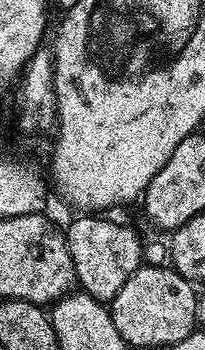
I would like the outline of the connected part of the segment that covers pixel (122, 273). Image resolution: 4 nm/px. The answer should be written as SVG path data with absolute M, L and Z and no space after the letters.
M80 215L66 228L68 250L74 259L77 286L94 298L95 301L110 303L126 279L138 271L145 260L144 249L140 246L140 237L128 225L119 225L116 221L107 221L104 215Z

